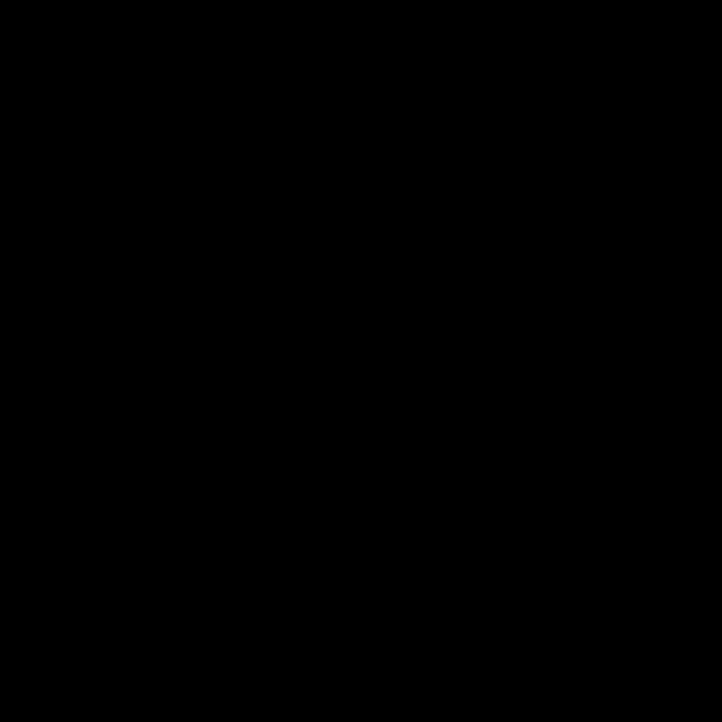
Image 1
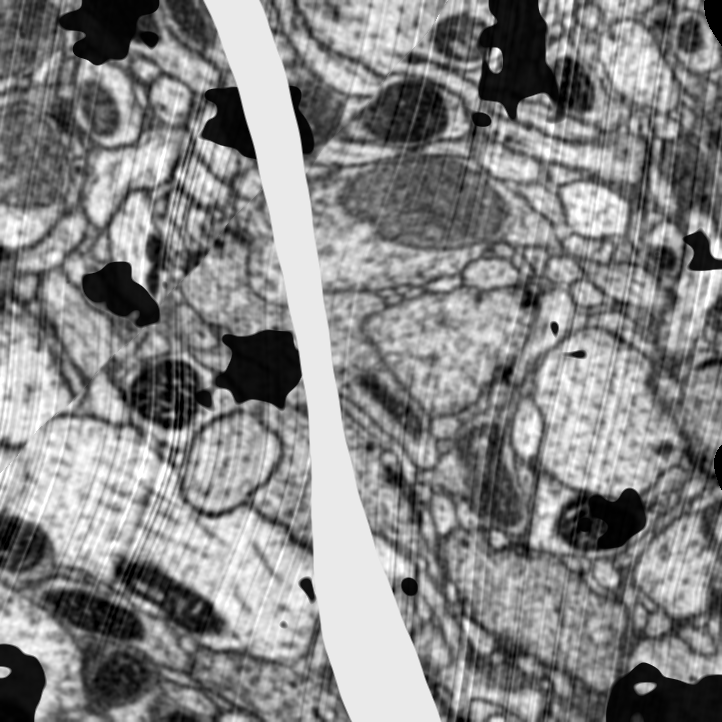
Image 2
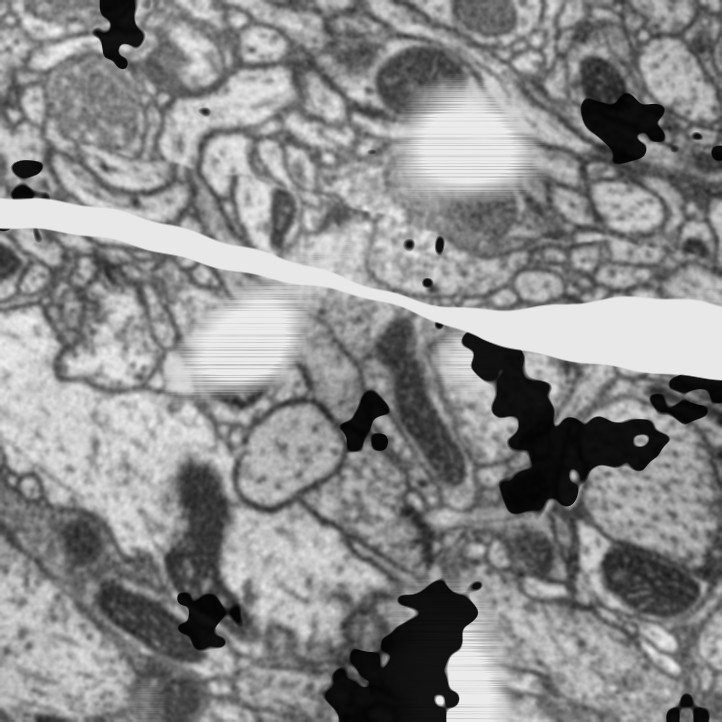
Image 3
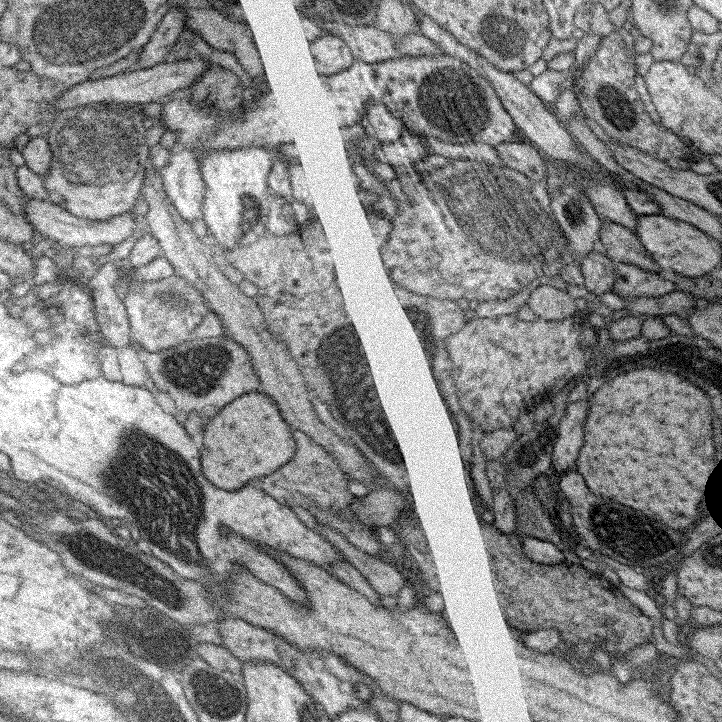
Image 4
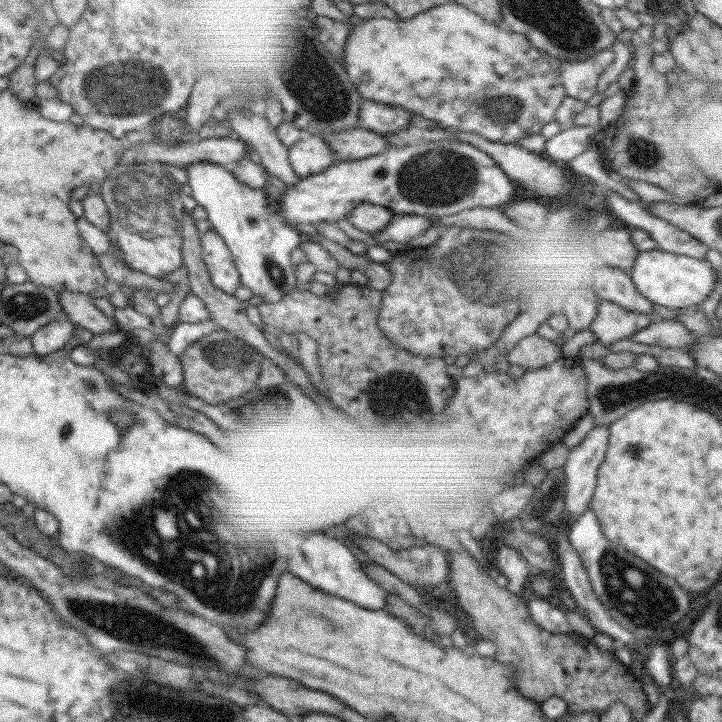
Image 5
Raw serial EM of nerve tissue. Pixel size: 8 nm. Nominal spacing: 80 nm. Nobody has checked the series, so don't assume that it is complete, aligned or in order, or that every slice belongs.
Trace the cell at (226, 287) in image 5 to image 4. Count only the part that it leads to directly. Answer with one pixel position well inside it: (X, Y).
(448, 99)

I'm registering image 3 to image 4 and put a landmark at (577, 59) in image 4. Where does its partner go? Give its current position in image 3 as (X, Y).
(569, 36)

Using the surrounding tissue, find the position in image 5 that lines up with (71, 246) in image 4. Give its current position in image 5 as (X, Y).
(126, 295)

